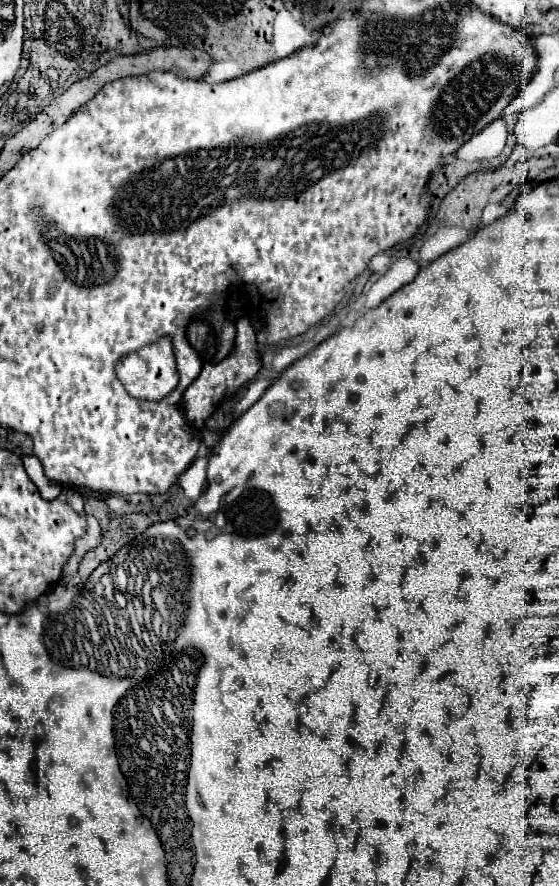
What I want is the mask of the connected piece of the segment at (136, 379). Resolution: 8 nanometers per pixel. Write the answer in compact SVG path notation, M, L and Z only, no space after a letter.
M161 337L153 345L147 345L135 353L123 357L121 363L117 363L117 377L131 397L157 401L163 395L167 395L171 389L175 389L175 385L179 381L171 337Z

